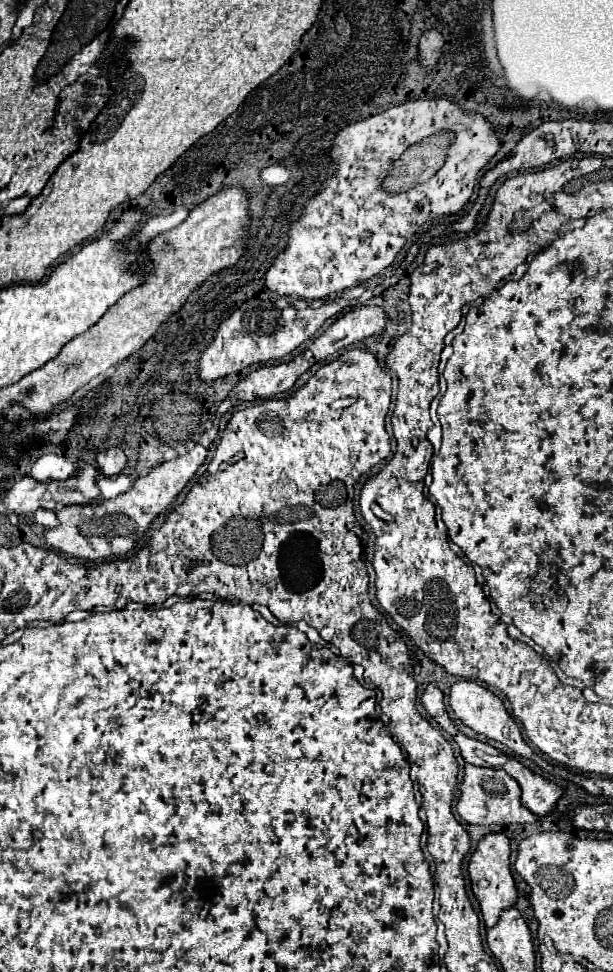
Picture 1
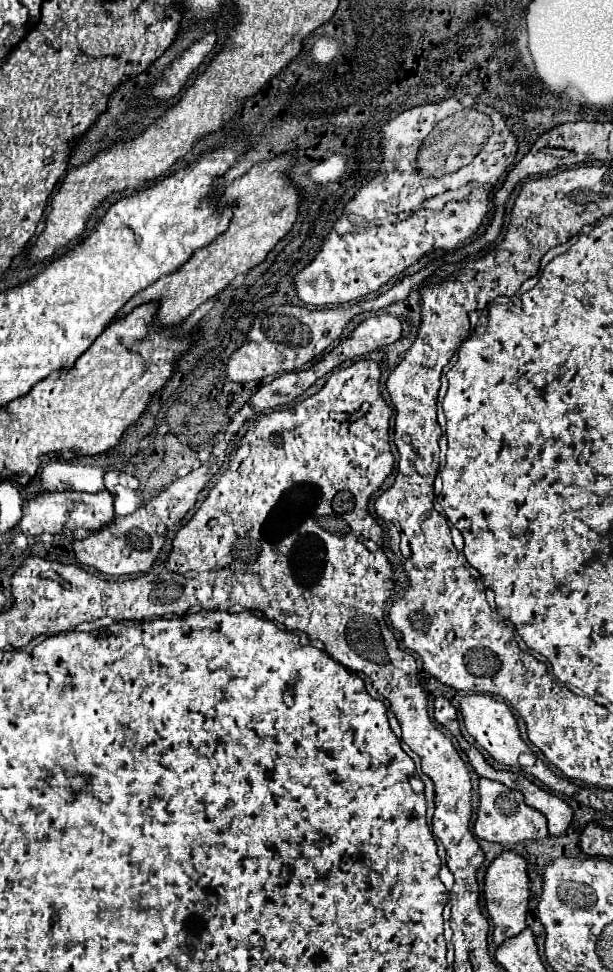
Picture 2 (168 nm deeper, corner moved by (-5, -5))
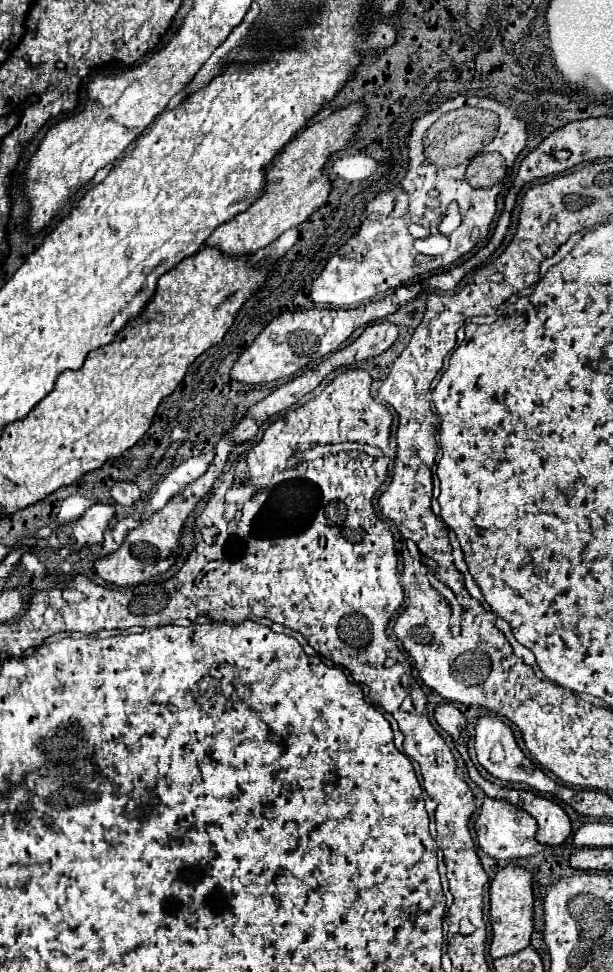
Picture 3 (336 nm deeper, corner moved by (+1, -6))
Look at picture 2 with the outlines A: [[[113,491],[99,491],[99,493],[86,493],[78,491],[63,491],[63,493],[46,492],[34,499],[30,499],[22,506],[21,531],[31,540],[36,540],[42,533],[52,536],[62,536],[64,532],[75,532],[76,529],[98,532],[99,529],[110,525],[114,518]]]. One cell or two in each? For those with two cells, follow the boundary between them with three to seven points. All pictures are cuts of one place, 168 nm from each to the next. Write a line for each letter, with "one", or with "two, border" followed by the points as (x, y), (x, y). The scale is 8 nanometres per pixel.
A: one

